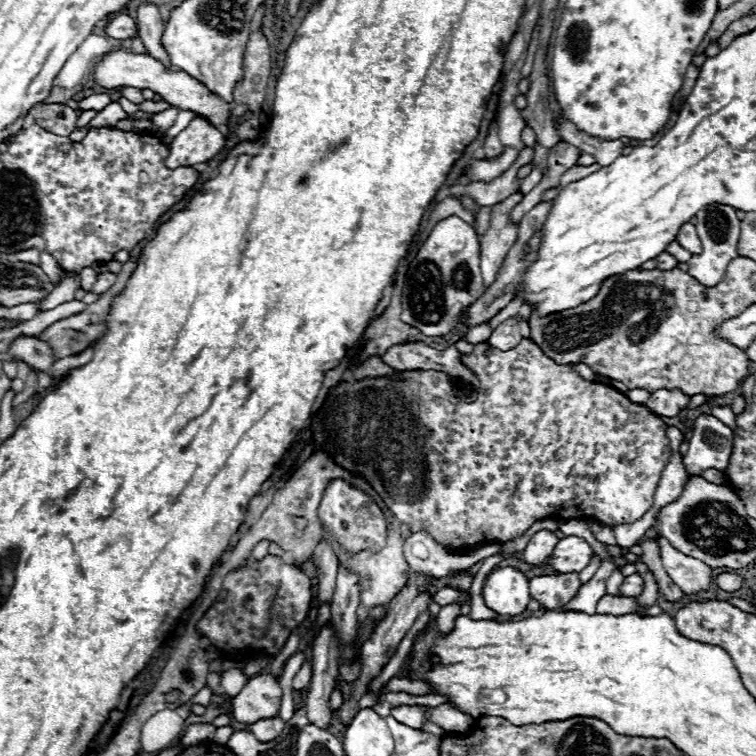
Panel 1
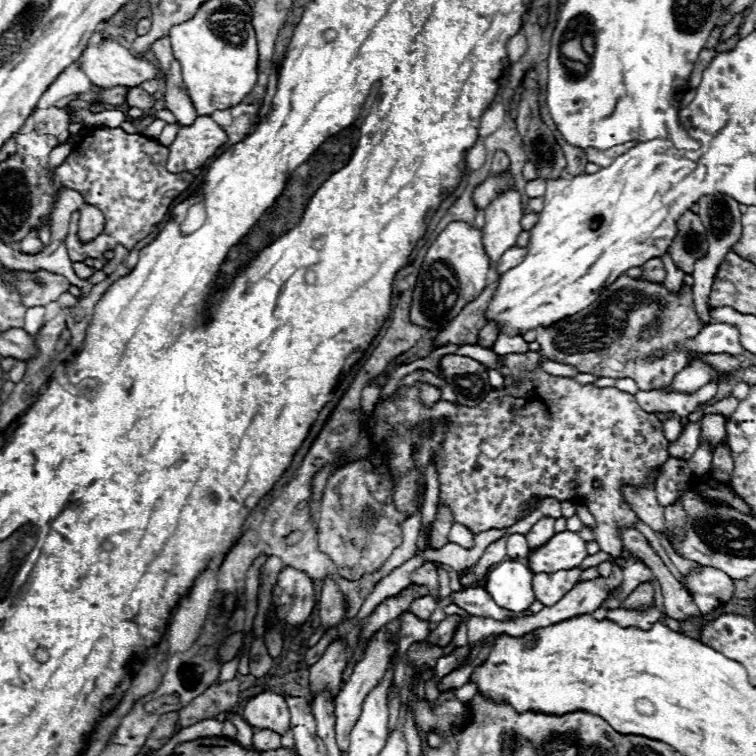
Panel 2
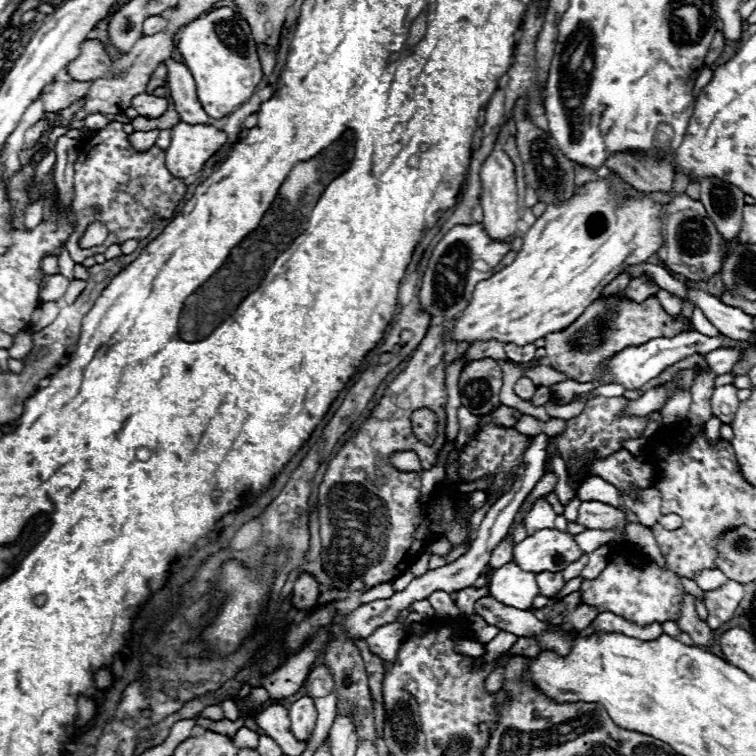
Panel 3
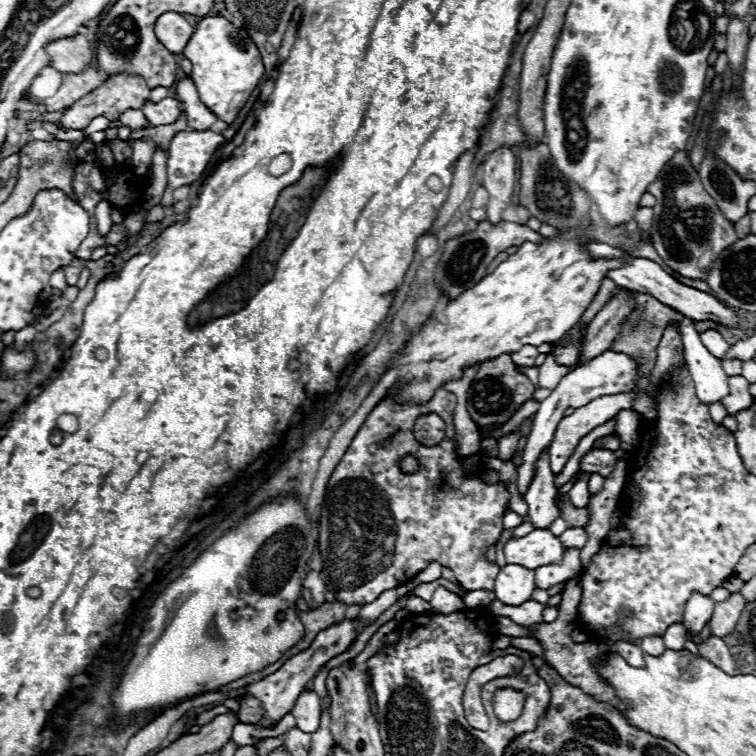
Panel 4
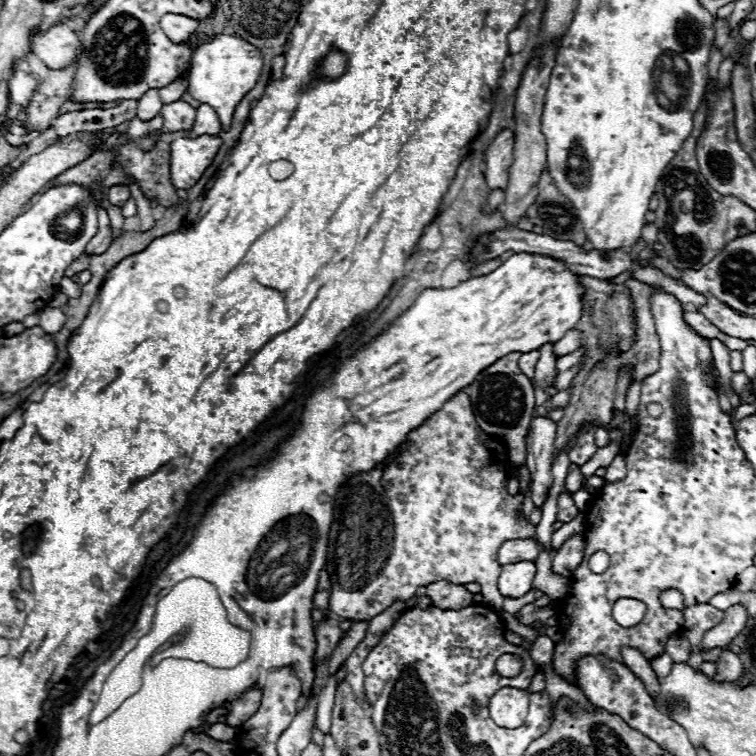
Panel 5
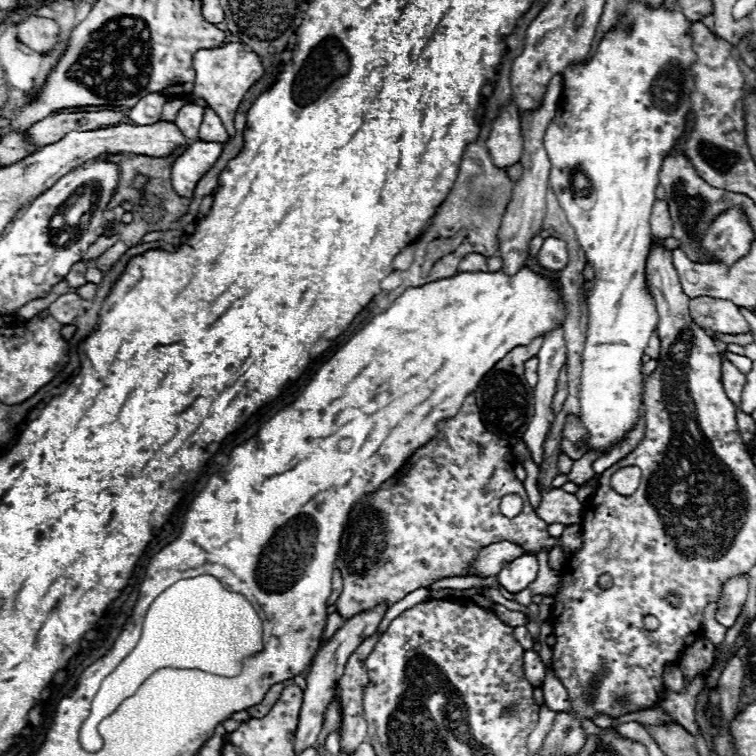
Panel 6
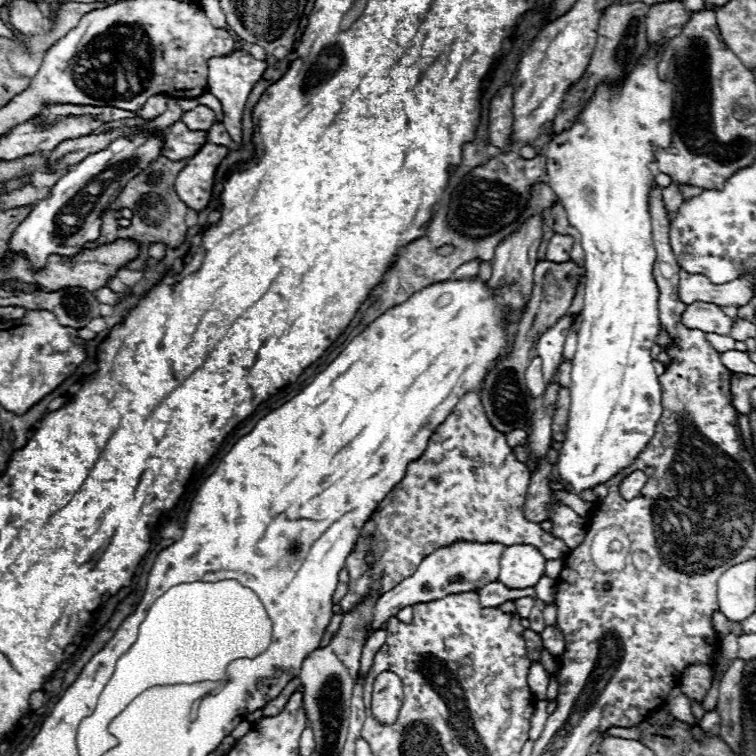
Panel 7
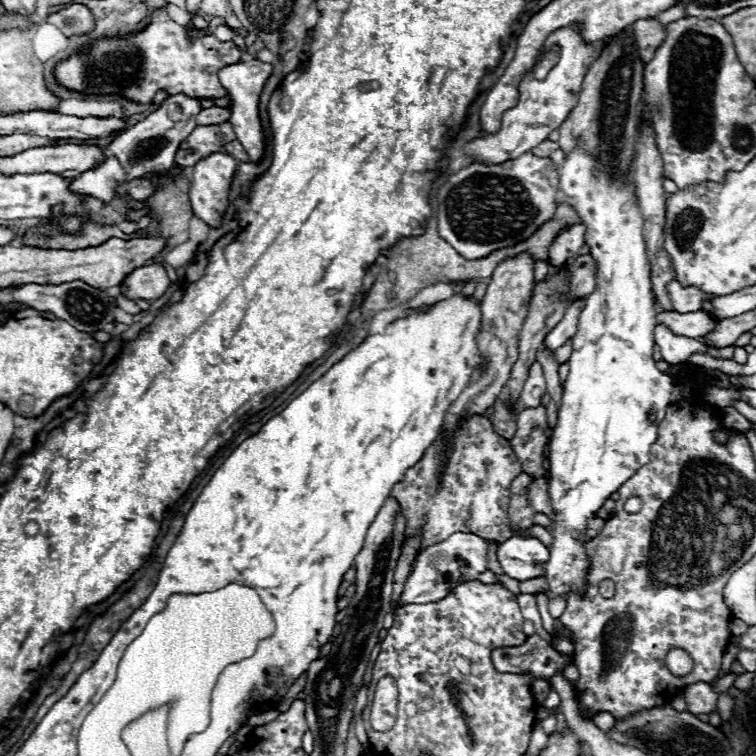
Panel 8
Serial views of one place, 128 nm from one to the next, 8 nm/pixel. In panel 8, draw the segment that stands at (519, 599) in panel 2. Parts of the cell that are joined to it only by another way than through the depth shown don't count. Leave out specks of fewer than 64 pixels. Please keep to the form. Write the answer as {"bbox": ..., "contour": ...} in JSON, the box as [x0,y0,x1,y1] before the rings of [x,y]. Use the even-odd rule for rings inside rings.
{"bbox":[498,536,550,582],"contour":[[[512,536],[498,546],[498,562],[502,570],[520,582],[542,576],[542,566],[536,562],[544,562],[548,558],[550,550],[534,536]]]}

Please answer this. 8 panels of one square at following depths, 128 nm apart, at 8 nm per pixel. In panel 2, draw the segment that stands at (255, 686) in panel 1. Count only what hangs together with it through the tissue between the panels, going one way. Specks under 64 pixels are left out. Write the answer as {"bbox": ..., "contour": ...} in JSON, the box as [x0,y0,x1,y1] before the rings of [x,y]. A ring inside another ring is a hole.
{"bbox":[242,690,290,736],"contour":[[[266,690],[246,704],[242,718],[254,728],[268,728],[282,736],[288,730],[290,716],[286,700],[272,690]]]}

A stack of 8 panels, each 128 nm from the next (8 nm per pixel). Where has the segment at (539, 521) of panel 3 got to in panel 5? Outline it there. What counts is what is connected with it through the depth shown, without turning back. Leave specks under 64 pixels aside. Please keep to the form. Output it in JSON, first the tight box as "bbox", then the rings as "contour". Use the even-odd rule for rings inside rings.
{"bbox":[526,414,556,506],"contour":[[[536,414],[526,434],[526,466],[532,476],[530,496],[536,506],[544,504],[544,494],[552,484],[552,452],[556,440],[556,422]]]}

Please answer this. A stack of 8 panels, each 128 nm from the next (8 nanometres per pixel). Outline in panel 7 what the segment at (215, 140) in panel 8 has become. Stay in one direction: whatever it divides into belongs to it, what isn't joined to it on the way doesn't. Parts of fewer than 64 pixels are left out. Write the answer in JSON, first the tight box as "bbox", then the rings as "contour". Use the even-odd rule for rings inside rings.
{"bbox":[164,93,223,160],"contour":[[[210,93],[203,94],[202,96],[198,97],[198,101],[200,104],[213,109],[216,116],[219,117],[219,122],[222,122],[223,119],[223,110],[220,101]],[[184,122],[174,124],[164,132],[164,152],[168,160],[192,158],[208,142],[206,130],[190,130]]]}

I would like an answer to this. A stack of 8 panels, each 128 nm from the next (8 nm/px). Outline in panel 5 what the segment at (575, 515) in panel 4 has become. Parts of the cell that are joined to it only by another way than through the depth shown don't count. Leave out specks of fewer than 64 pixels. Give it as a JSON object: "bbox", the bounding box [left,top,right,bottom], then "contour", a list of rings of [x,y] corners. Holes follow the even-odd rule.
{"bbox":[558,494,578,522],"contour":[[[560,494],[558,496],[558,520],[560,522],[572,522],[576,516],[578,516],[578,508],[576,508],[576,504],[568,504],[568,496],[564,496],[564,494]]]}

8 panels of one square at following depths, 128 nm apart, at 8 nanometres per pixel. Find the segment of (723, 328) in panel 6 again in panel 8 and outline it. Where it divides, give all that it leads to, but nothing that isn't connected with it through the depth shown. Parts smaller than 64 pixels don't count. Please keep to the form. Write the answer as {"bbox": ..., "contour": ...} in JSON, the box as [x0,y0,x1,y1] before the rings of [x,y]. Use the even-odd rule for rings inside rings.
{"bbox":[656,310,716,338],"contour":[[[662,310],[656,314],[656,322],[666,326],[676,336],[688,336],[688,338],[706,336],[708,332],[712,332],[716,328],[716,324],[712,324],[712,320],[708,318],[708,314],[704,310],[688,312],[684,316],[680,316],[678,312]]]}

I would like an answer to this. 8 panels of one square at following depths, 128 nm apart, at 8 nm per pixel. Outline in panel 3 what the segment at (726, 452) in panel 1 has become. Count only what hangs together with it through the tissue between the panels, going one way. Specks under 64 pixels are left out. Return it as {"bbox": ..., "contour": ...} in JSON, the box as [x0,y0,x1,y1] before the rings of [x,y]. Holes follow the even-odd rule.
{"bbox":[712,384,740,424],"contour":[[[726,384],[726,386],[718,386],[714,396],[712,396],[712,414],[714,416],[720,416],[720,420],[724,424],[730,424],[740,406],[740,400],[736,396],[738,388],[734,384]]]}

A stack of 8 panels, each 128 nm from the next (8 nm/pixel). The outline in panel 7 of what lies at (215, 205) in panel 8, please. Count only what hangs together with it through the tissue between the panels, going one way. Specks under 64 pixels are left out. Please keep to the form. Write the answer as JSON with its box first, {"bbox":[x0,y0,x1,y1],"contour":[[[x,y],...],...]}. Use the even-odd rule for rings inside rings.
{"bbox":[176,142,228,212],"contour":[[[208,142],[200,148],[196,156],[188,160],[186,168],[176,178],[176,192],[180,200],[188,204],[188,208],[200,212],[210,204],[216,168],[226,156],[228,156],[226,146]]]}

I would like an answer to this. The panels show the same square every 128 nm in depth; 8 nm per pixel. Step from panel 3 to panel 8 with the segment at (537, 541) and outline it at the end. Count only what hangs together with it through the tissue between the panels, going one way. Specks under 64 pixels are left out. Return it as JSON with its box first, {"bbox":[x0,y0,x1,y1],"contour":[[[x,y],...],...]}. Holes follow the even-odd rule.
{"bbox":[400,534,488,604],"contour":[[[452,534],[450,538],[428,546],[416,560],[412,576],[404,584],[404,592],[400,604],[428,604],[442,600],[456,584],[476,580],[480,572],[486,570],[486,554],[488,554],[488,540],[478,538],[476,534]]]}

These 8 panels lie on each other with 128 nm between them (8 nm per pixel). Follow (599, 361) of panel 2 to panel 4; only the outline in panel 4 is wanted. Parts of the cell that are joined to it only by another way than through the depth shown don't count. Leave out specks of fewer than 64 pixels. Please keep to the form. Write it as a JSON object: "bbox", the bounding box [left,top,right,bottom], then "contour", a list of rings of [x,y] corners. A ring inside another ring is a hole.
{"bbox":[552,342,580,366],"contour":[[[580,342],[570,344],[566,348],[554,348],[552,354],[560,366],[574,366],[576,360],[580,358]]]}

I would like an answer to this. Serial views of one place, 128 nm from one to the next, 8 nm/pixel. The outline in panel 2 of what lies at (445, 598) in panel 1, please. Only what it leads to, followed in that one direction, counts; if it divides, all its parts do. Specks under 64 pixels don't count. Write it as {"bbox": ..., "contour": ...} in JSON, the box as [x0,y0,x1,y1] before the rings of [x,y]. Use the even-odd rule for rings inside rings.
{"bbox":[452,588,516,620],"contour":[[[474,588],[474,590],[462,590],[452,594],[454,604],[458,604],[462,610],[466,610],[472,616],[484,616],[484,618],[494,618],[494,620],[508,620],[516,618],[516,612],[508,612],[506,608],[500,608],[486,590]]]}

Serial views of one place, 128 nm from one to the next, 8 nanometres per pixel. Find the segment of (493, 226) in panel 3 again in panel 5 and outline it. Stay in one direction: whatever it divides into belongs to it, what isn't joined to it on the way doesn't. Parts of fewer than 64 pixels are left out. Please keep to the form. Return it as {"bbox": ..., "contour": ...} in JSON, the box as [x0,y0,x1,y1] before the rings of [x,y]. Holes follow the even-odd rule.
{"bbox":[484,128,514,188],"contour":[[[512,128],[502,130],[492,144],[486,148],[484,160],[486,160],[486,182],[490,188],[504,188],[508,186],[508,168],[512,164],[512,152],[514,152],[514,132]]]}

